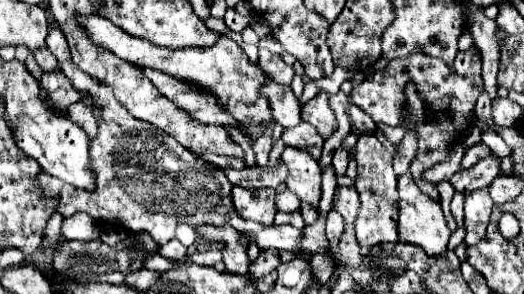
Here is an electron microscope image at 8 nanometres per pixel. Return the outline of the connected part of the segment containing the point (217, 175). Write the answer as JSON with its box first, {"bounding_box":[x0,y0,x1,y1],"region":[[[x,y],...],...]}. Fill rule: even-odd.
{"bounding_box":[39,28,303,250],"region":[[[51,28],[45,40],[47,48],[53,52],[53,56],[59,62],[59,70],[73,82],[79,90],[89,90],[91,98],[97,100],[97,104],[103,110],[103,118],[99,122],[99,134],[95,140],[91,140],[91,168],[95,170],[95,192],[89,194],[85,190],[77,190],[67,182],[53,180],[49,174],[39,174],[39,184],[45,196],[59,196],[61,204],[57,212],[61,212],[65,218],[73,216],[75,212],[87,212],[91,218],[99,222],[113,222],[121,228],[129,230],[149,230],[151,236],[165,244],[175,236],[177,224],[211,224],[211,226],[223,226],[231,224],[235,230],[251,236],[257,236],[257,244],[261,250],[265,248],[277,248],[277,250],[295,250],[303,238],[303,232],[293,226],[263,226],[251,220],[243,220],[233,204],[231,204],[231,188],[233,184],[225,178],[225,174],[219,168],[211,168],[211,172],[187,172],[187,188],[179,182],[177,176],[163,170],[145,170],[139,160],[139,154],[173,154],[175,160],[199,160],[193,156],[187,148],[183,148],[177,140],[167,136],[165,132],[157,130],[155,126],[133,118],[127,108],[115,100],[111,88],[97,84],[97,80],[91,80],[91,76],[83,74],[79,68],[75,68],[67,40],[59,28]],[[185,188],[185,190],[183,190]],[[183,196],[187,196],[183,200]]]}

